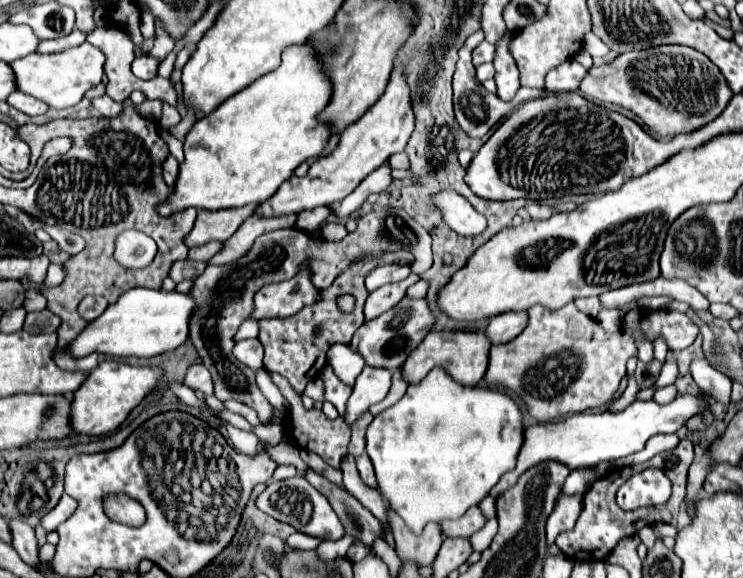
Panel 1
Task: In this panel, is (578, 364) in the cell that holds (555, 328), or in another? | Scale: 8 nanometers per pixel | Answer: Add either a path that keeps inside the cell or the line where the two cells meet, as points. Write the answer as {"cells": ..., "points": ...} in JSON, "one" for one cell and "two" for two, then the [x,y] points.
{"cells":"one","points":[[557,350]]}

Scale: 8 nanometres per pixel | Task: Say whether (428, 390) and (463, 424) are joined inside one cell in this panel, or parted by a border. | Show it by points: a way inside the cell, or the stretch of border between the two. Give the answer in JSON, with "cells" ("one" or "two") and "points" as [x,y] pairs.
{"cells":"one","points":[[444,407]]}

